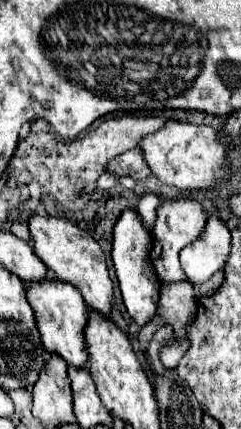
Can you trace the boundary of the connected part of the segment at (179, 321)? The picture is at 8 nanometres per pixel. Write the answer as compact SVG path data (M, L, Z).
M163 283L157 313L147 325L141 327L137 337L141 351L143 353L147 351L149 341L159 327L171 325L175 331L185 331L187 325L191 325L191 321L195 319L195 313L197 313L197 301L191 293L189 283Z

